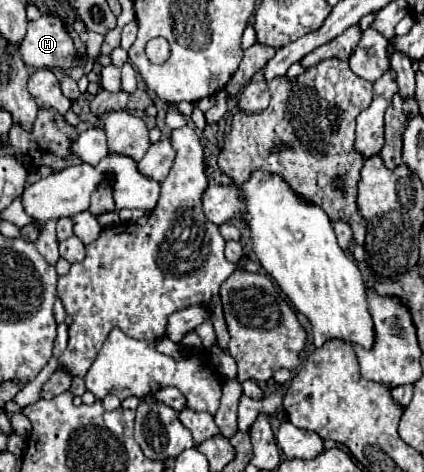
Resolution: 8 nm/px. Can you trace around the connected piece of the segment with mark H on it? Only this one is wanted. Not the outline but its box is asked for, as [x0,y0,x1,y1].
[17,16,75,68]

